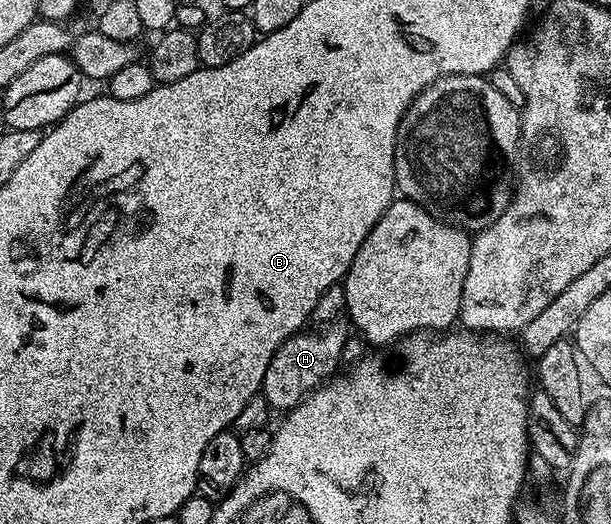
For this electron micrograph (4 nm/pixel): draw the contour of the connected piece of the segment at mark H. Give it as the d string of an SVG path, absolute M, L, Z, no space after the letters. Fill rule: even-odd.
M336 321L318 329L304 329L283 342L281 349L273 353L269 369L265 369L261 388L262 395L272 412L286 413L293 410L303 398L340 370L339 358L342 357L343 346L347 343L347 331L349 332L349 327L346 322Z

